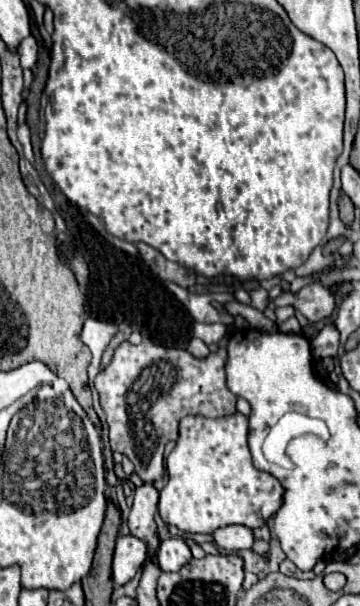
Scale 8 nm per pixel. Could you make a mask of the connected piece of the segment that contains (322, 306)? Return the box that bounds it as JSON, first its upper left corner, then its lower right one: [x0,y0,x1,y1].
[274,285,334,321]

